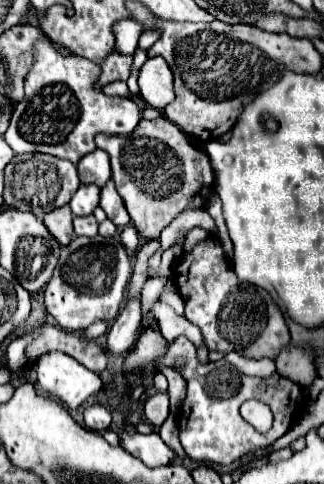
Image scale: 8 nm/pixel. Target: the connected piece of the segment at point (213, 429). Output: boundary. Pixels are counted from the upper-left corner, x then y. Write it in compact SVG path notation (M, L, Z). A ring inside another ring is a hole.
M178 336L170 344L168 354L166 354L166 358L178 358L178 356L188 358L182 370L188 394L182 404L182 418L186 420L186 424L180 424L180 442L184 446L184 452L192 460L230 466L236 458L252 452L254 448L266 448L272 442L276 442L282 434L286 434L292 426L294 412L298 412L300 404L306 404L302 386L278 374L272 374L270 378L256 378L256 376L240 374L226 360L200 362L196 358L198 354L196 354L194 344L186 340L184 336ZM250 398L266 402L274 412L274 426L266 434L256 432L238 412L240 404Z

